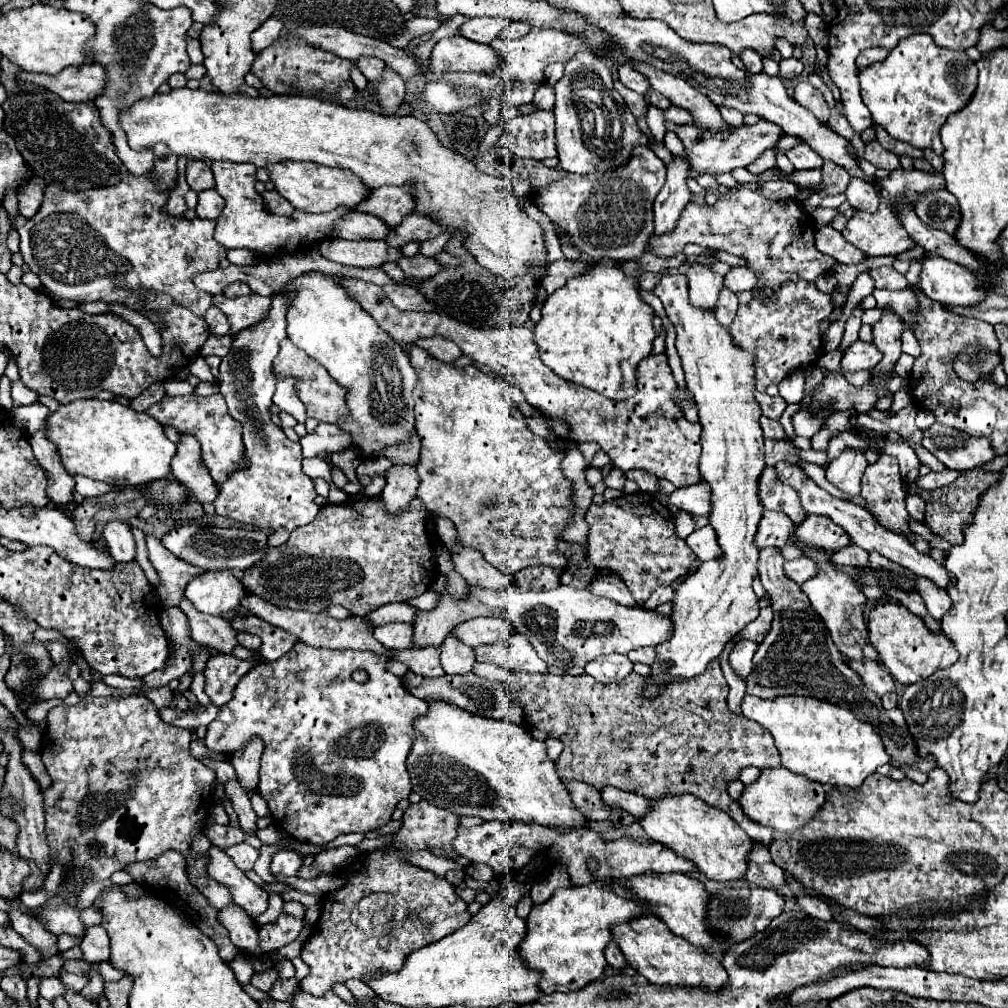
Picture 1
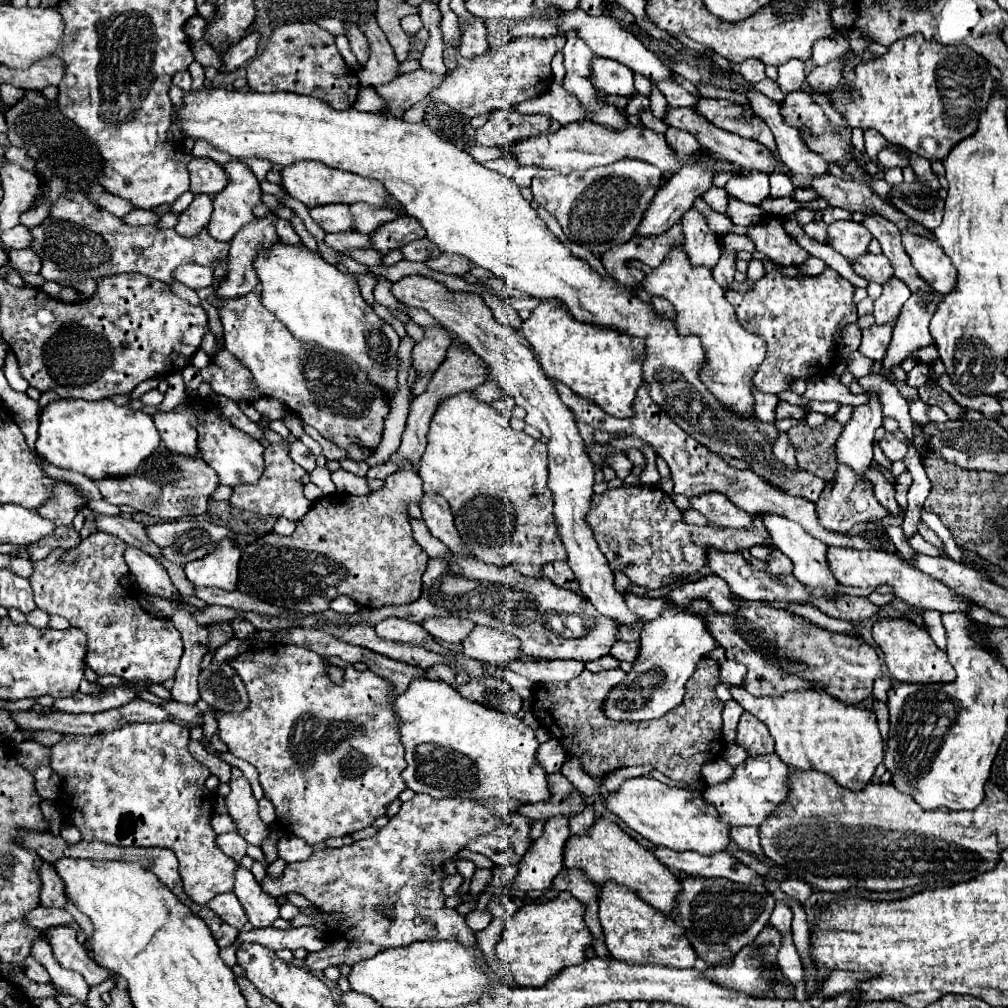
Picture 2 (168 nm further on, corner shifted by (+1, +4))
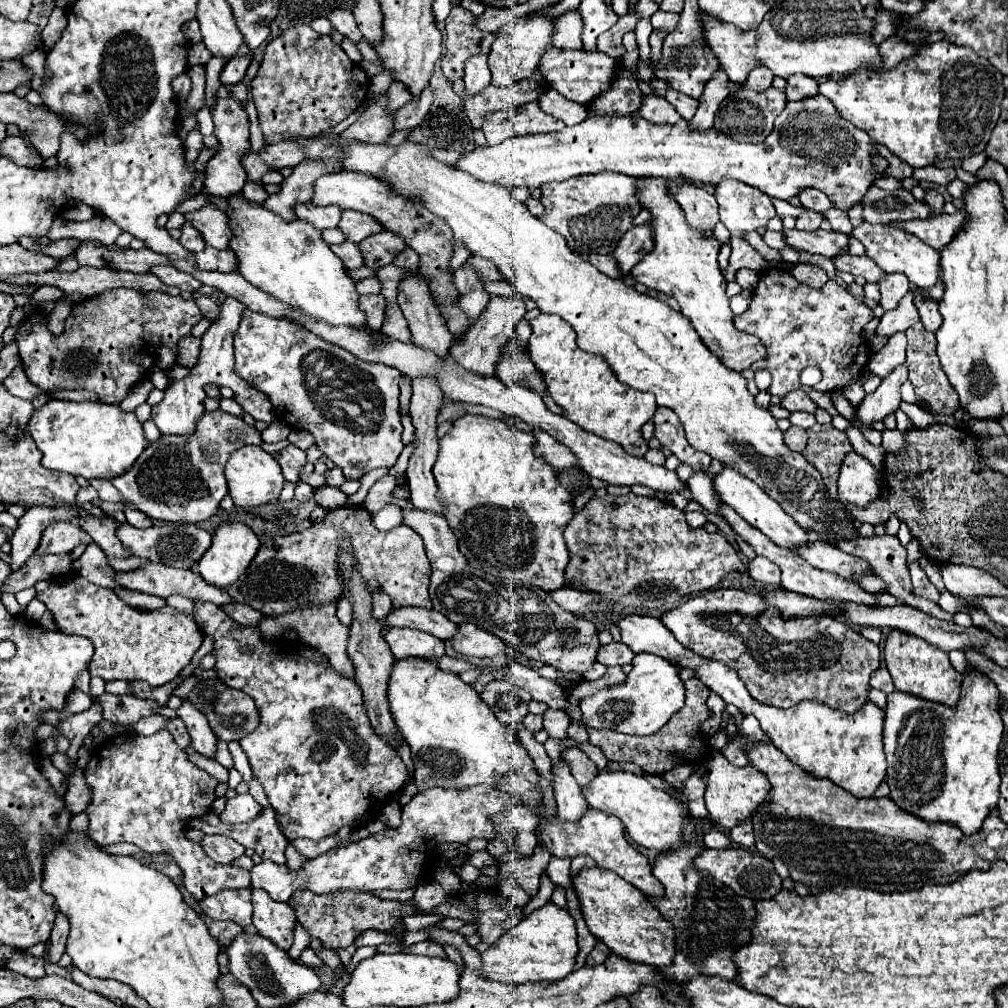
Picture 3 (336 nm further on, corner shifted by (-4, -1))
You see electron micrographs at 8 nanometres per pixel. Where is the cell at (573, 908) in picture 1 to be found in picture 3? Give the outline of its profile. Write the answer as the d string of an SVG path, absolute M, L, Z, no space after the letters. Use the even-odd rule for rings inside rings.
M547 903L523 921L503 933L487 951L481 953L481 975L485 979L501 983L537 983L537 981L559 981L565 973L571 973L577 957L577 931L575 921L553 903Z

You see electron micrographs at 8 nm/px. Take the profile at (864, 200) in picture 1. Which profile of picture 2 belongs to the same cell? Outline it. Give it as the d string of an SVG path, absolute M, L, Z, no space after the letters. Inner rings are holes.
M864 214L864 226L870 230L870 234L882 244L882 250L884 250L884 256L888 256L888 260L892 262L894 266L894 276L900 278L902 282L908 284L908 288L912 292L916 290L924 290L924 292L932 292L916 274L916 270L912 268L910 260L908 260L908 254L904 252L904 246L902 246L902 236L900 236L900 230L890 222L890 220L884 220L884 216L868 216Z

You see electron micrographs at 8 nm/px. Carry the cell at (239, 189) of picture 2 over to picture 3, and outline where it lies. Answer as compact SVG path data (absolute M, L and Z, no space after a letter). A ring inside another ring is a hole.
M203 205L193 213L185 213L185 221L199 229L207 245L215 249L227 249L231 229L229 229L229 219L223 211L219 211L213 205Z

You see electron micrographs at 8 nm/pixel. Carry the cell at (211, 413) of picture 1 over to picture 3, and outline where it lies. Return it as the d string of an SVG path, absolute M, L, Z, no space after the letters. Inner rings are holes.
M245 445L245 447L237 449L235 453L231 453L229 463L225 467L225 477L227 477L229 495L233 497L233 503L243 509L277 501L277 497L283 489L283 483L285 483L277 459L255 445Z

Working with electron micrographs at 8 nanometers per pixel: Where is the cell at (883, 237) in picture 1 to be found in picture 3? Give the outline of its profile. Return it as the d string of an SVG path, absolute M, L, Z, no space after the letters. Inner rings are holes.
M783 229L781 235L787 247L795 251L805 251L811 255L823 255L823 257L839 255L849 241L849 235L837 233L837 231L823 231L823 229L817 229L813 233L805 233L799 229Z

